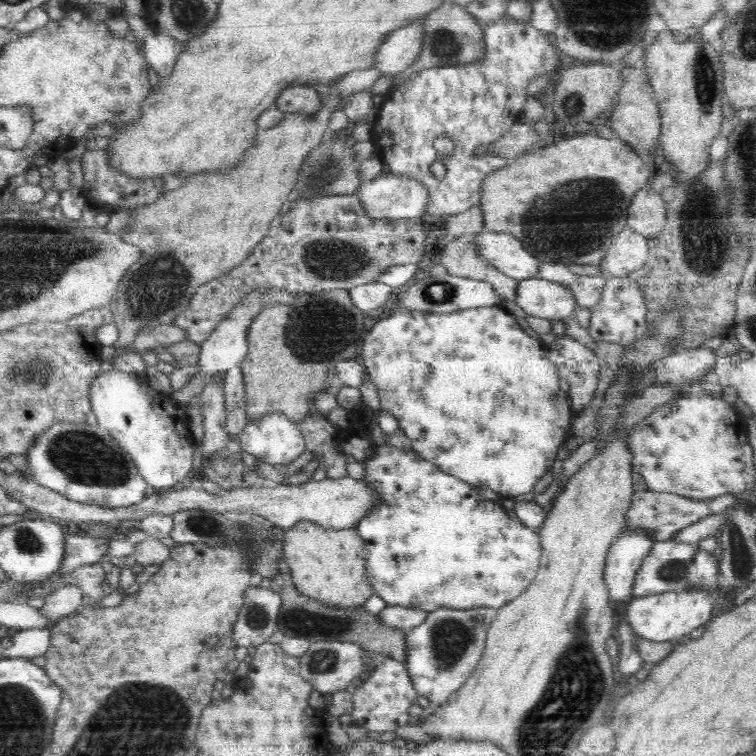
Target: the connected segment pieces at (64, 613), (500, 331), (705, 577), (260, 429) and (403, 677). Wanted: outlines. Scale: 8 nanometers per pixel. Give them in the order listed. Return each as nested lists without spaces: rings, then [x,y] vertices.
[[[65,584],[44,597],[44,604],[38,611],[52,620],[65,618],[82,608],[84,597],[80,587],[75,584]]]
[[[480,306],[450,314],[398,310],[370,328],[366,338],[362,340],[362,356],[359,356],[359,360],[365,367],[366,378],[378,389],[380,410],[390,412],[396,418],[399,429],[411,441],[412,448],[418,455],[440,470],[464,482],[470,482],[476,488],[486,486],[499,495],[516,497],[532,491],[534,484],[552,468],[558,449],[567,441],[571,425],[574,423],[569,393],[560,389],[559,375],[556,366],[547,358],[546,346],[519,328],[515,316],[501,306]]]
[[[674,539],[655,542],[634,580],[631,598],[664,592],[696,590],[696,588],[714,592],[716,588],[720,589],[719,573],[718,559],[712,553],[700,549],[698,543],[680,543]]]
[[[280,411],[250,420],[239,435],[237,449],[253,454],[258,460],[276,467],[291,463],[306,451],[299,424]]]
[[[366,652],[366,660],[371,667],[370,676],[351,694],[353,698],[351,715],[354,724],[368,731],[391,733],[401,726],[412,723],[413,720],[408,715],[408,708],[416,702],[419,694],[412,684],[406,665],[379,653],[376,657],[368,657]]]

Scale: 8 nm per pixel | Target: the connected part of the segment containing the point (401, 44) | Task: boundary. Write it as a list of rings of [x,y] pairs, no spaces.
[[[417,18],[408,25],[393,30],[380,44],[372,66],[380,71],[380,76],[404,74],[418,58],[424,38],[422,19]]]

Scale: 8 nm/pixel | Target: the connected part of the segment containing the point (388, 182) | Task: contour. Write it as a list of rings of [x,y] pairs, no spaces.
[[[392,173],[384,176],[380,174],[372,180],[361,183],[356,192],[364,211],[366,211],[366,215],[371,219],[422,218],[422,214],[426,210],[426,204],[430,202],[430,195],[428,195],[428,189],[424,187],[424,183]]]

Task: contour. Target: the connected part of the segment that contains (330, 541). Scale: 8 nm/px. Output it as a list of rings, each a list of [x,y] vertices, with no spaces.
[[[301,520],[286,532],[282,548],[294,586],[302,595],[324,605],[351,609],[363,605],[374,594],[366,568],[366,541],[358,535],[356,525],[347,529],[324,529],[316,522]]]

